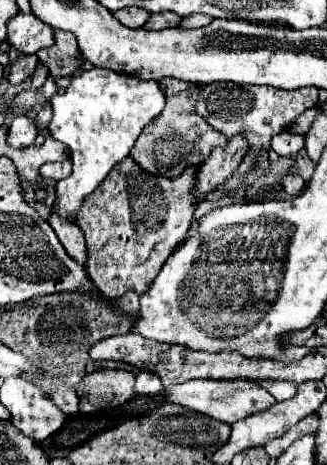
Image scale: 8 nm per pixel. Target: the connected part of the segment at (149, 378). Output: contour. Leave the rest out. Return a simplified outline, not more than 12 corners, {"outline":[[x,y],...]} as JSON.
{"outline":[[140,371],[136,377],[138,393],[162,391],[160,377],[152,371]]}

